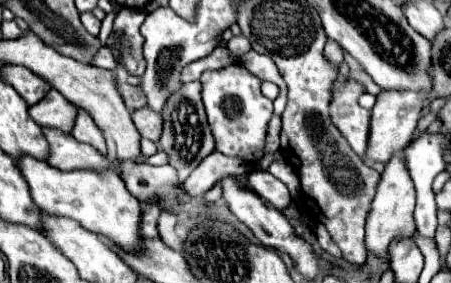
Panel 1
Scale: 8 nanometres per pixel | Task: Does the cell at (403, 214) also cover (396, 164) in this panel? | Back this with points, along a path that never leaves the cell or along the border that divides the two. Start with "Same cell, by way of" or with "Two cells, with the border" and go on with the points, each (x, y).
Same cell, by way of (400, 189)

